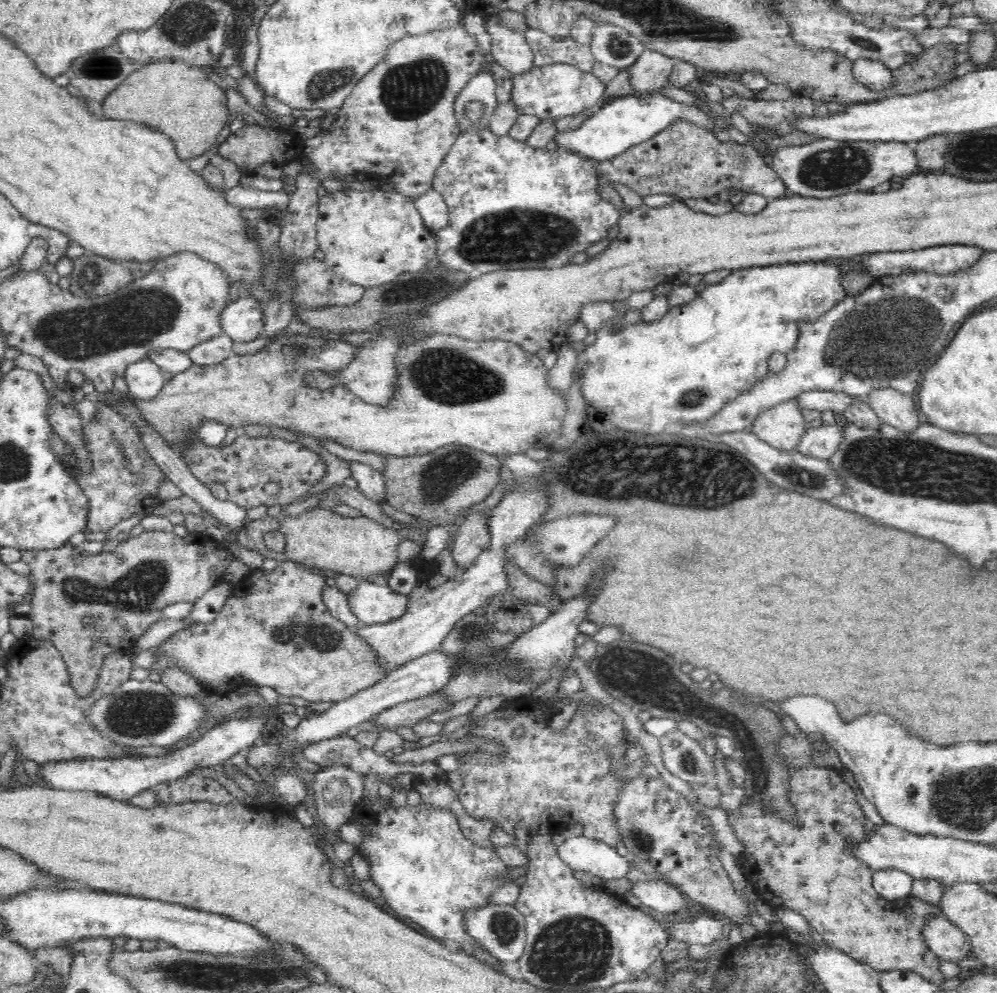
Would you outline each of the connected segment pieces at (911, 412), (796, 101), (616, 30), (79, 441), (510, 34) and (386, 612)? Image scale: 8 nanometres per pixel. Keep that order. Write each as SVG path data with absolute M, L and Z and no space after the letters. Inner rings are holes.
M894 388L875 390L868 398L869 406L876 411L883 424L912 433L923 422L913 398Z
M797 94L784 101L744 99L739 95L728 95L722 97L719 103L730 112L739 110L750 124L773 126L773 131L778 131L782 135L794 131L791 122L800 115L826 116L845 109L844 104Z
M600 22L590 48L597 62L619 70L633 66L647 49L625 28Z
M62 406L56 410L56 414L50 412L50 424L55 433L66 446L69 446L76 459L76 464L90 464L89 452L86 450L86 442L82 432L81 419L76 418L76 410L62 410ZM74 416L74 420L70 418Z
M498 14L491 15L485 22L485 30L491 38L491 62L504 67L512 75L532 70L533 52L525 33L502 23Z
M361 580L345 595L351 611L363 626L393 621L408 610L406 595L396 593L381 581Z

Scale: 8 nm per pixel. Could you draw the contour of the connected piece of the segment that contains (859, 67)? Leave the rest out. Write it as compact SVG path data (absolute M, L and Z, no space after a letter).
M861 58L853 64L854 78L866 88L882 92L894 84L894 73L886 64L876 60Z

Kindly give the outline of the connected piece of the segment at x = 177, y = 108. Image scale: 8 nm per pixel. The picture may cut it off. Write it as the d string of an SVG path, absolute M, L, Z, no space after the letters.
M178 60L160 61L135 70L101 101L101 112L107 119L133 120L166 133L175 144L178 158L188 161L210 150L229 121L226 93L206 77L205 68Z

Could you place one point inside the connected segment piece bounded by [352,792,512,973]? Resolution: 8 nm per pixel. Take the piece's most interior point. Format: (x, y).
(428, 872)

